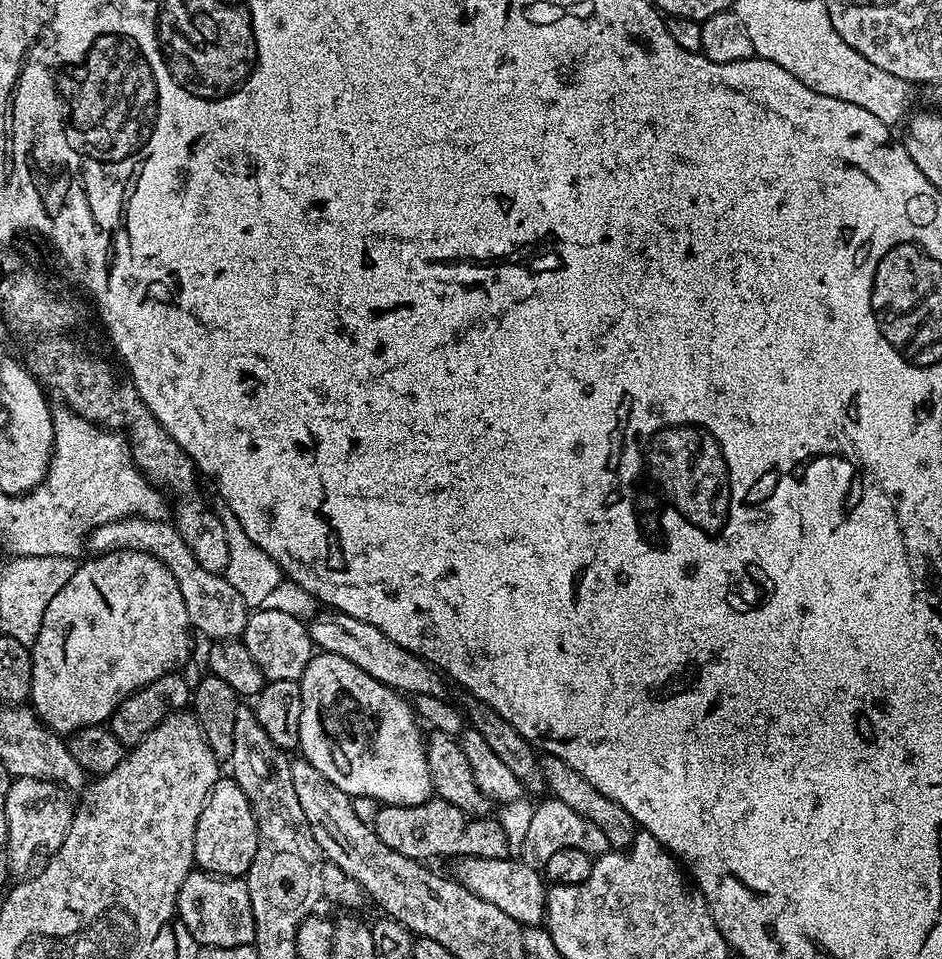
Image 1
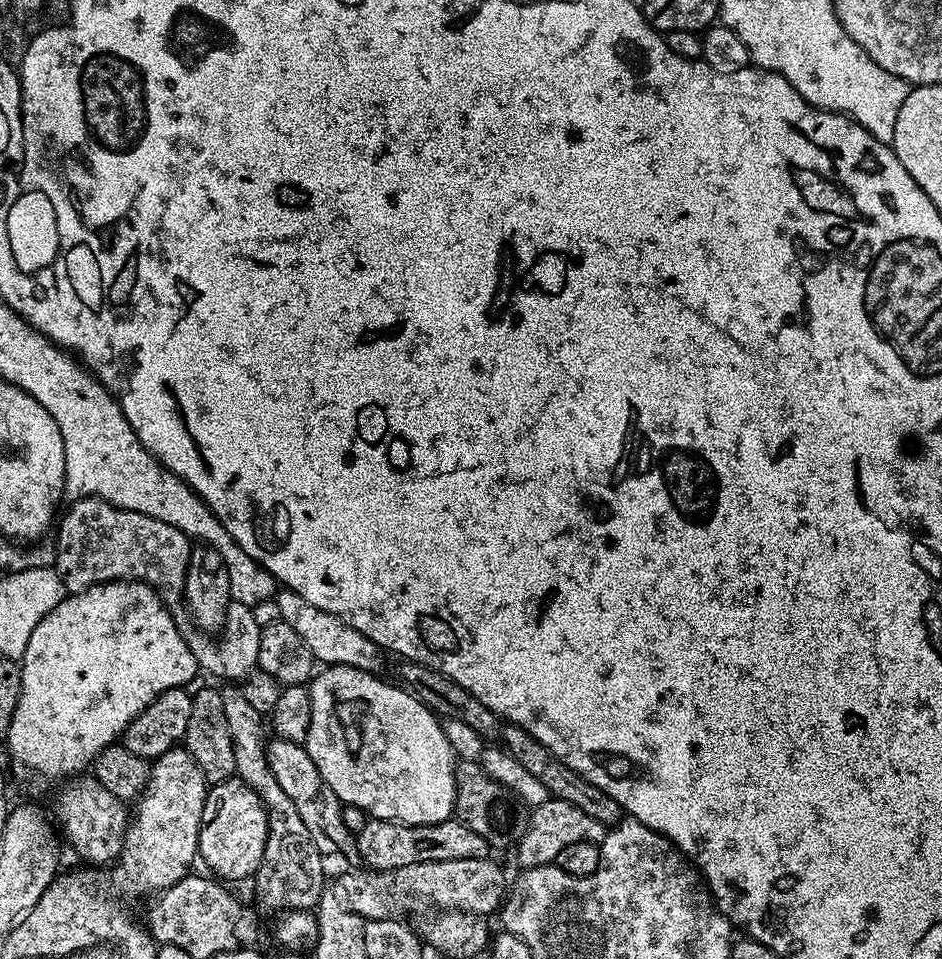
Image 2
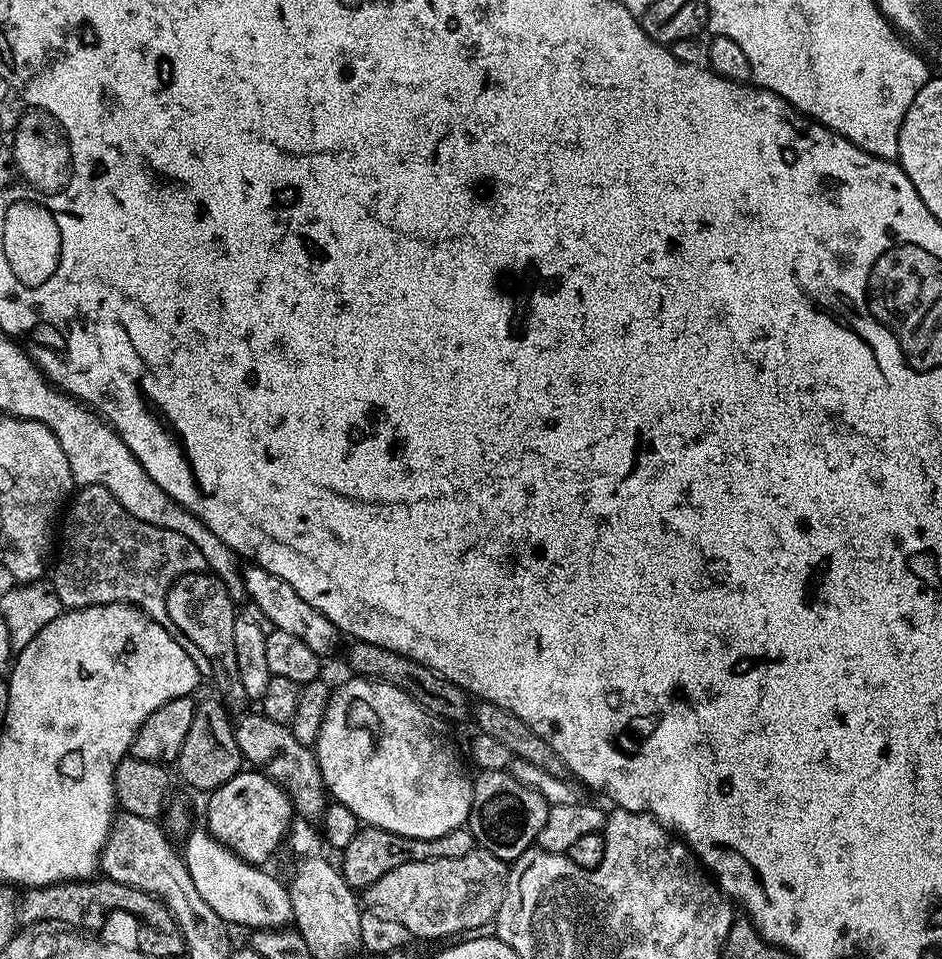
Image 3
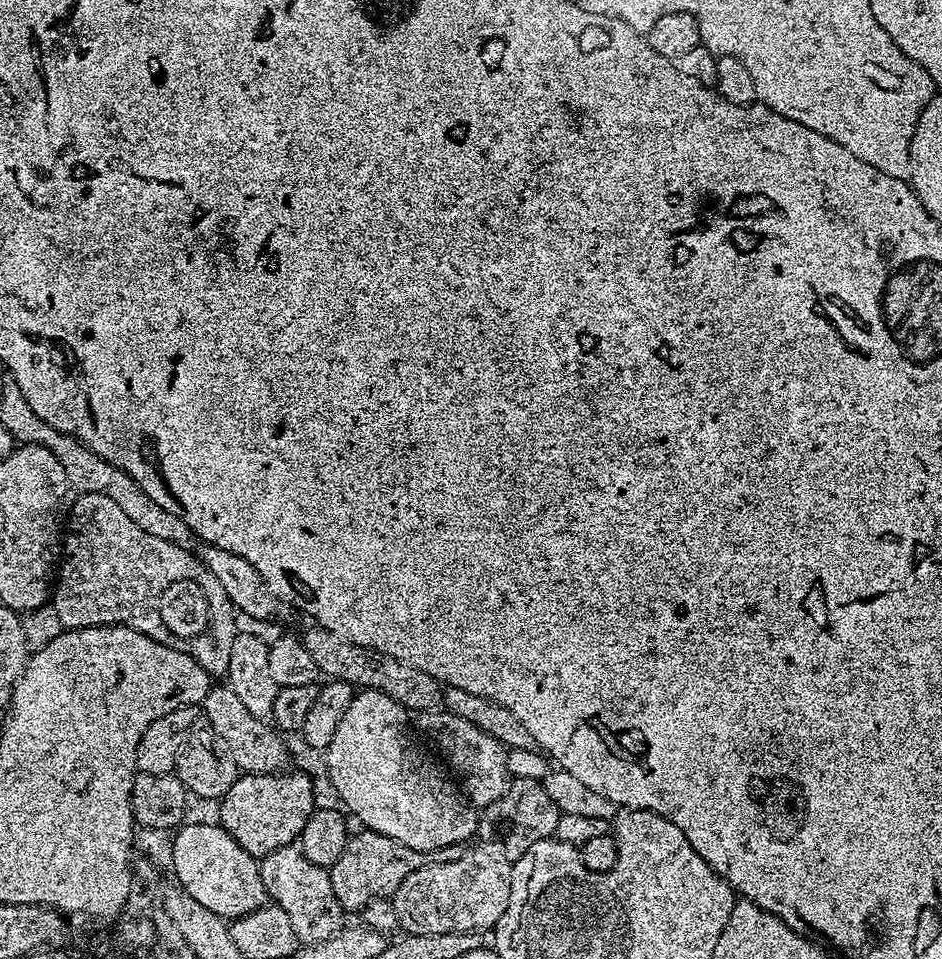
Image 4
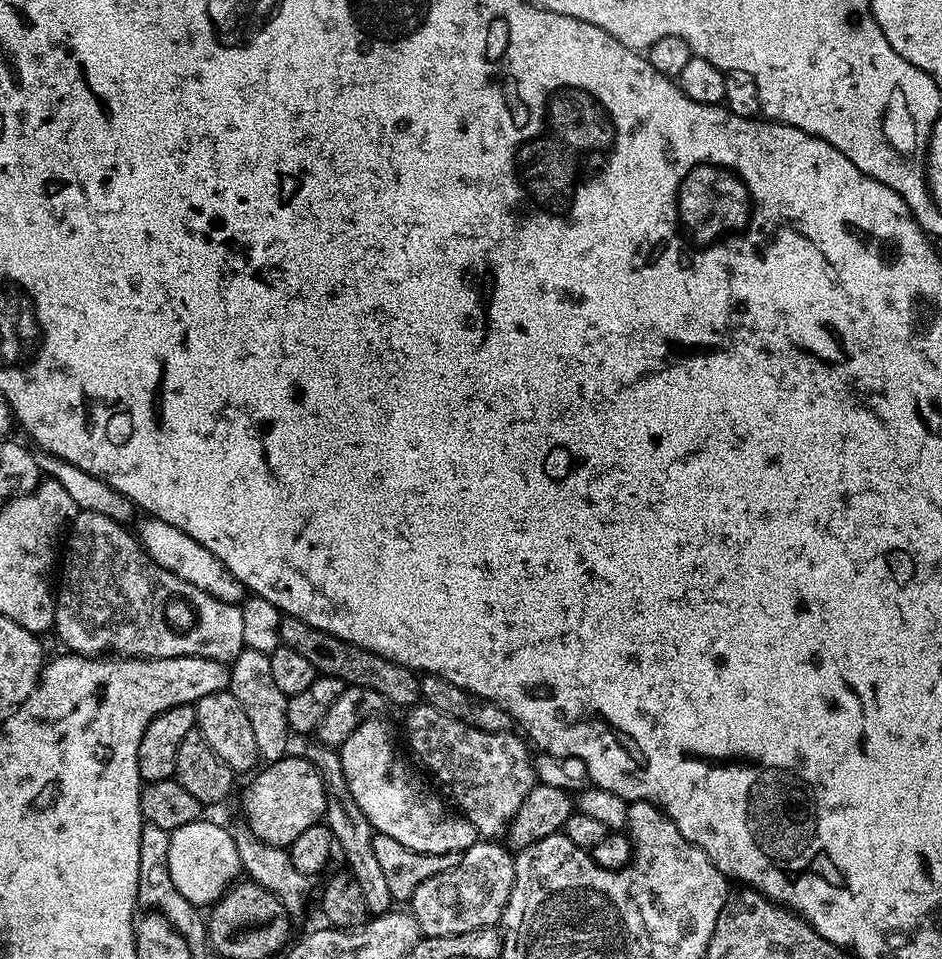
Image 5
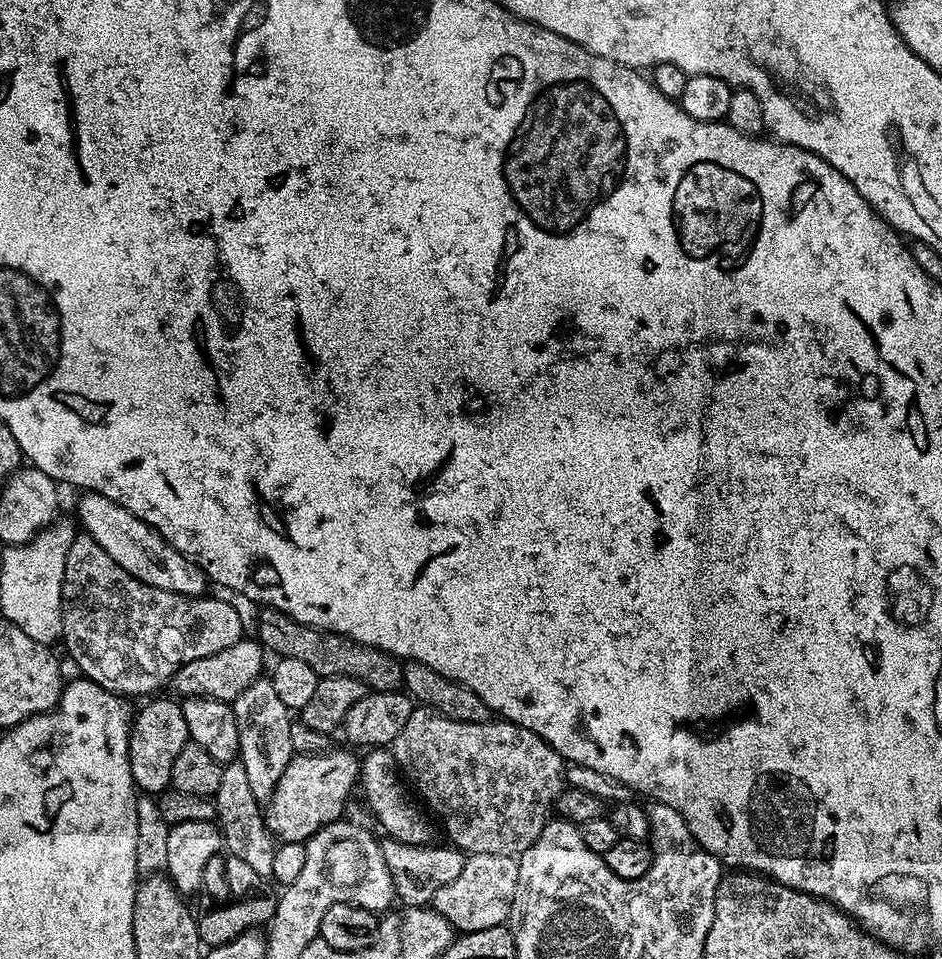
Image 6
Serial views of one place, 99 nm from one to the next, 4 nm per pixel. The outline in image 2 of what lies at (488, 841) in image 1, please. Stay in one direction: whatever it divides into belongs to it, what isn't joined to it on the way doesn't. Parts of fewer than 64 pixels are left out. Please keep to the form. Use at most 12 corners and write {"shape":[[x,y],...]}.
{"shape":[[369,818],[356,856],[390,872],[411,863],[482,859],[490,845],[459,818]]}

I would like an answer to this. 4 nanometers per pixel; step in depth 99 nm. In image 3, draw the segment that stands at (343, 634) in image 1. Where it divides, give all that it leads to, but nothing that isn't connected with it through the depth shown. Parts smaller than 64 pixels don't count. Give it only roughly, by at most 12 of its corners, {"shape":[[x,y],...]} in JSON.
{"shape":[[245,567],[245,597],[273,629],[327,658],[341,632],[294,586]]}

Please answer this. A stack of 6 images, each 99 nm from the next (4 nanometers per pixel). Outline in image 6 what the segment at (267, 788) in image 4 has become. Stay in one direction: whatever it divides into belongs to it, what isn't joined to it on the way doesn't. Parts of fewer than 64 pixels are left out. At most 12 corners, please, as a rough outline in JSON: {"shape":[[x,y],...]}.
{"shape":[[347,747],[293,755],[266,823],[304,844],[345,815],[362,760]]}

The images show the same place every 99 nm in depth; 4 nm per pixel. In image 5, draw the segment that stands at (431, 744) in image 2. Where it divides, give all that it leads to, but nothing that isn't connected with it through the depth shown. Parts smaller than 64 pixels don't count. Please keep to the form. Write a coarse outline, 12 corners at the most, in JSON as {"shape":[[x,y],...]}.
{"shape":[[384,718],[338,751],[377,833],[461,854],[475,826],[396,749]]}

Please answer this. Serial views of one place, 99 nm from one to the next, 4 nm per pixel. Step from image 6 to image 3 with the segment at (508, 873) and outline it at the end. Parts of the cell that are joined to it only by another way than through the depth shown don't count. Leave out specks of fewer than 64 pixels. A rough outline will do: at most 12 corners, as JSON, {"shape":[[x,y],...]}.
{"shape":[[481,848],[412,861],[363,889],[413,939],[483,929],[505,861]]}

